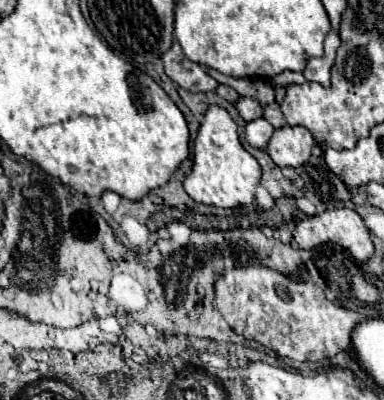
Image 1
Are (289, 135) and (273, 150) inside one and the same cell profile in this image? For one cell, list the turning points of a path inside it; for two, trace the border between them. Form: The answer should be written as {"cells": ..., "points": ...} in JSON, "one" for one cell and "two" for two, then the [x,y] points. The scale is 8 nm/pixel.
{"cells":"one","points":[[272,148]]}

